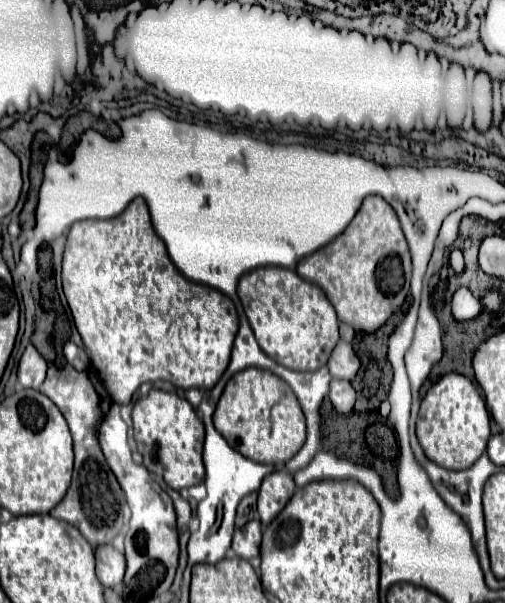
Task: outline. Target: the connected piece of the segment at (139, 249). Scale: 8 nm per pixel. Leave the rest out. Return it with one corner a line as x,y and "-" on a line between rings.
135,197
127,209
113,217
113,219
107,219
107,221
79,221
79,223
73,223
69,233
67,233
67,241
65,241
65,251
63,251
63,271
61,271
61,281
63,281
63,293
65,293
65,299
67,299
67,305
71,309
71,315
73,315
73,321
75,321
75,327
83,339
83,345
89,353
89,359
91,359
91,367
95,369
97,377
101,379
103,387
107,389
107,393
111,395
111,399
115,403
129,403
132,400
133,393
139,389
141,383
155,383
157,379
161,381
169,381
173,383
175,387
181,387
181,389
191,389
191,387
197,387
197,389
211,389
219,377
223,375
223,371
227,369
229,365
229,357
231,357
231,347
233,347
233,339
237,335
237,329
239,329
239,319
237,319
237,311
235,311
235,305
231,303
229,297
225,297
221,291
215,291
207,285
201,285
201,283
193,283
193,295
189,295
187,291
187,285
185,285
185,277
179,273
179,269
171,263
167,251
165,251
165,243
157,237
157,233
153,231
153,225
151,225
151,219
147,215
147,203
141,199
141,197

